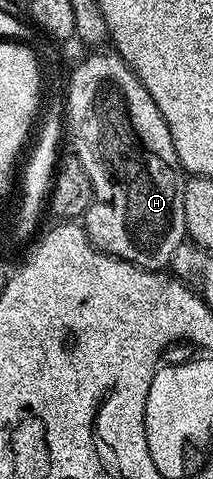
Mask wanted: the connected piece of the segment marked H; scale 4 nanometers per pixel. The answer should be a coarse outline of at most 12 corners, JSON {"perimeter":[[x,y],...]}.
{"perimeter":[[112,48],[67,82],[90,244],[161,272],[186,241],[167,120]]}

